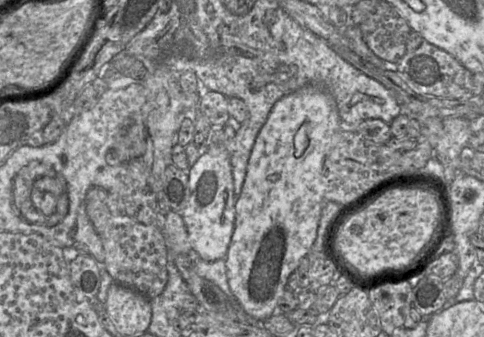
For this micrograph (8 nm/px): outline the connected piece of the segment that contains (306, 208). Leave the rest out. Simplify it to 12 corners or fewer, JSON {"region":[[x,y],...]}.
{"region":[[308,85],[251,150],[224,258],[233,296],[276,312],[312,248],[342,128]]}

